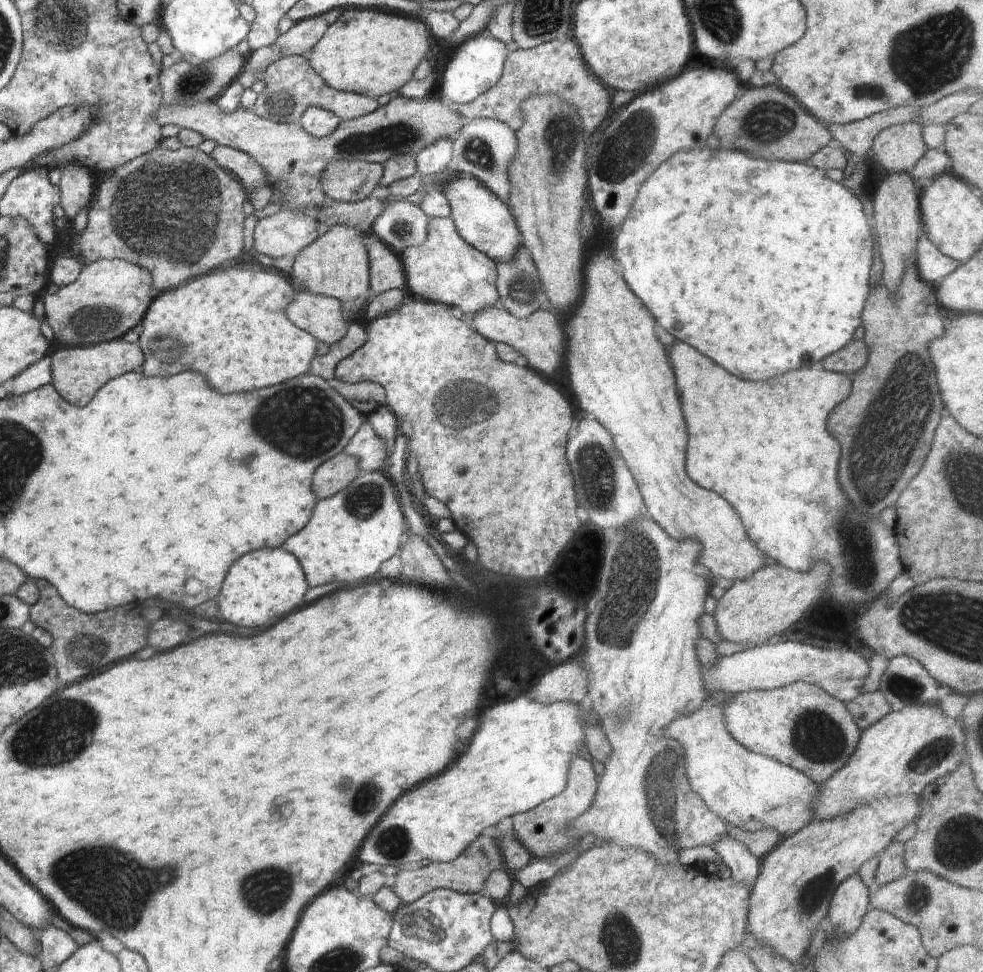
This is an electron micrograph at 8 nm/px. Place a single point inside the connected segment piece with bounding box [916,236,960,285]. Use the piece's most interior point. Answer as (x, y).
(933, 266)

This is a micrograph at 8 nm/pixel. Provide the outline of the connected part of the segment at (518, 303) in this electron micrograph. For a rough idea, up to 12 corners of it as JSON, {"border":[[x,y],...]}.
{"border":[[527,248],[496,262],[495,305],[515,317],[541,304],[543,284]]}

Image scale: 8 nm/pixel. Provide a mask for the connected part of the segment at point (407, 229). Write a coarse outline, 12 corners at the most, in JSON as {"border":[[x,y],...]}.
{"border":[[404,199],[386,206],[372,227],[402,252],[422,244],[430,219]]}

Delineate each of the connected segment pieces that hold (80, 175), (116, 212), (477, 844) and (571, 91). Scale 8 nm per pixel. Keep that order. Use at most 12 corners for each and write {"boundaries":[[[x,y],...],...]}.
{"boundaries":[[[61,168],[60,202],[66,218],[92,200],[92,172]],[[194,147],[98,188],[74,245],[160,292],[244,251],[248,192]],[[480,835],[452,862],[389,879],[402,904],[434,889],[477,893],[506,869],[497,838]],[[572,36],[511,49],[500,80],[472,102],[462,118],[521,128],[522,102],[555,94],[591,145],[612,90]]]}

